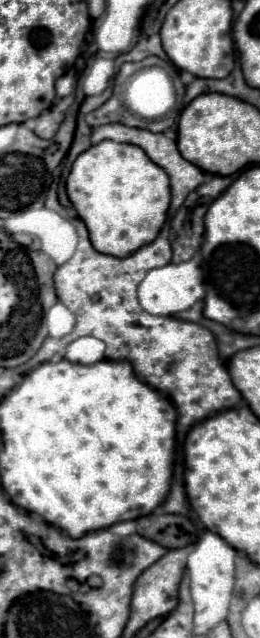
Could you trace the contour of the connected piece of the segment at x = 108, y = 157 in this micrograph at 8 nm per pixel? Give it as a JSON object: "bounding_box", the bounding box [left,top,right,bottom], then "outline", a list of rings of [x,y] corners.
{"bounding_box":[66,140,170,258],"outline":[[[102,140],[76,158],[66,180],[66,194],[84,220],[94,250],[126,258],[158,236],[170,206],[170,180],[142,148]]]}

